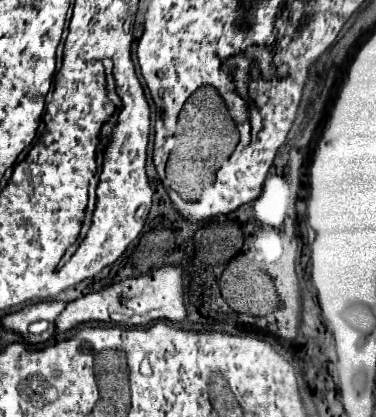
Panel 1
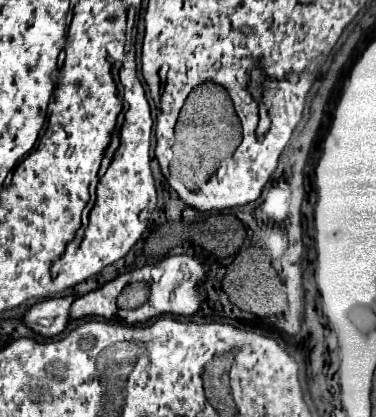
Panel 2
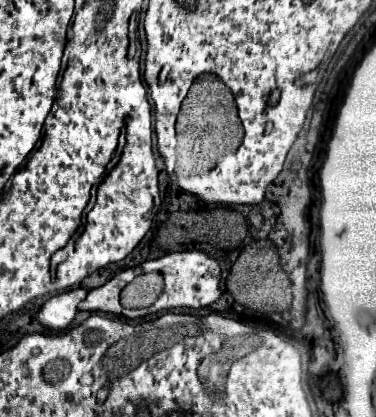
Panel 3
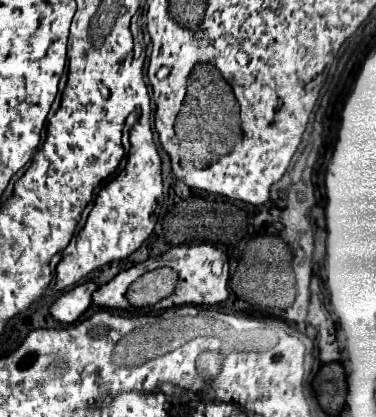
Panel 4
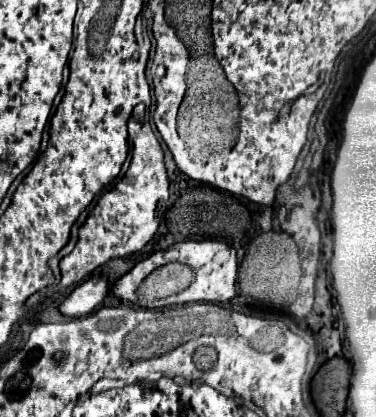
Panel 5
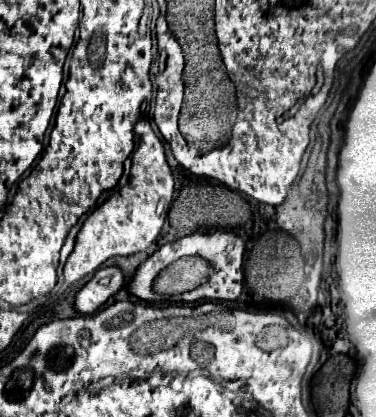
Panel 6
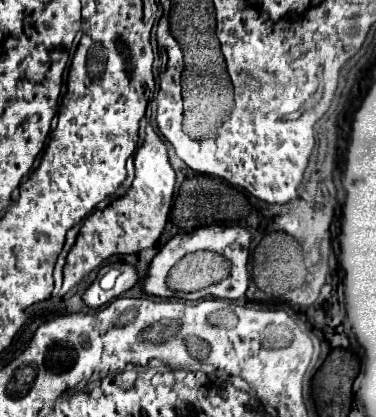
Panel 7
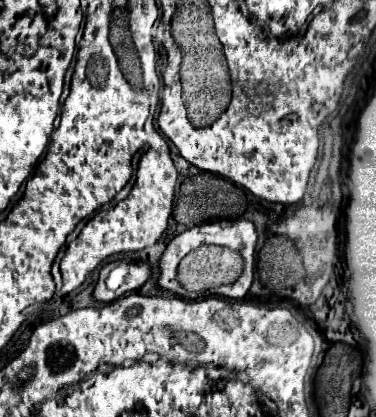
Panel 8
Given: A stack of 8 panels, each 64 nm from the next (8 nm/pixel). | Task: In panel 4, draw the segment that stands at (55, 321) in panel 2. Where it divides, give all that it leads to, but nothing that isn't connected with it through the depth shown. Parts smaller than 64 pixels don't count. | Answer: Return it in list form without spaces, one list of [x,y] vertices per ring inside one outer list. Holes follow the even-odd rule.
[[[88,280],[84,284],[78,284],[70,292],[62,294],[50,308],[52,318],[56,318],[62,324],[76,322],[90,306],[92,306],[92,294],[100,288],[94,280]]]

